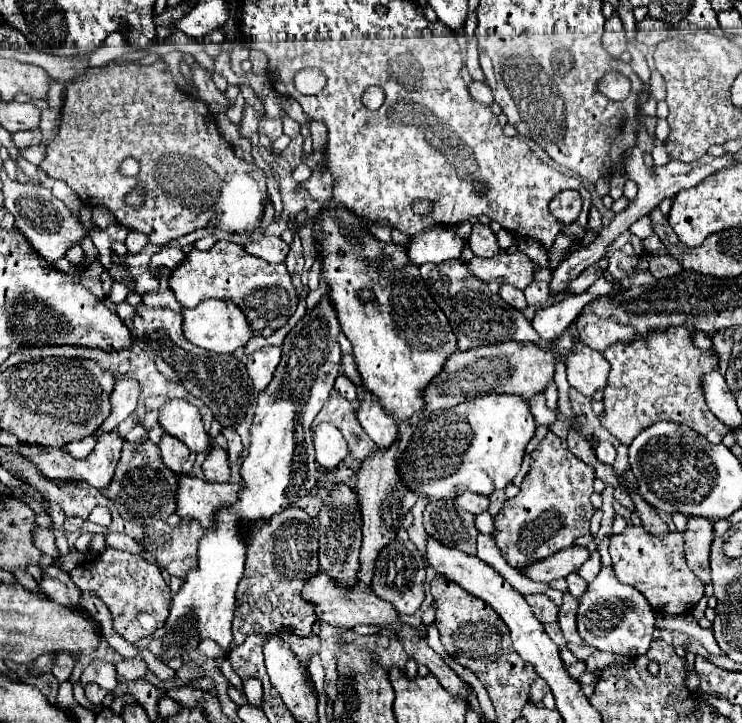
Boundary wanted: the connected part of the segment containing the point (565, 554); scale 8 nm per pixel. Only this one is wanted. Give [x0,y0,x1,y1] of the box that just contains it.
[519,547,589,583]

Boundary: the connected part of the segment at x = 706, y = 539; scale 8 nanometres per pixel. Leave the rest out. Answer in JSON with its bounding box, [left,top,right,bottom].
[685,517,713,584]

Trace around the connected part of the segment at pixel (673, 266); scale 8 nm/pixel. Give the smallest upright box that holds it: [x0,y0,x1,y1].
[649,255,683,279]

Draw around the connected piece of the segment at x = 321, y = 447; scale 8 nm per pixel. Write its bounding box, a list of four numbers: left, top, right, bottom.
[313,423,347,469]

